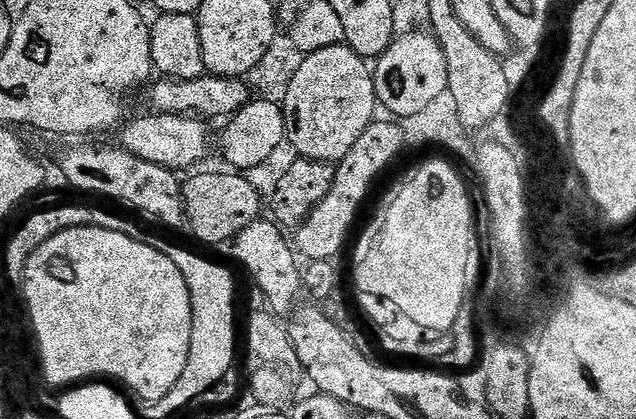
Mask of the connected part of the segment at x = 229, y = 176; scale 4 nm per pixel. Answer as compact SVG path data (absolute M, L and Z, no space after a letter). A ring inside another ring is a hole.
M233 170L227 172L201 172L184 181L185 214L187 228L197 240L205 244L225 244L237 239L237 235L263 212L263 196L257 192L245 174ZM262 208L262 212L261 212Z

